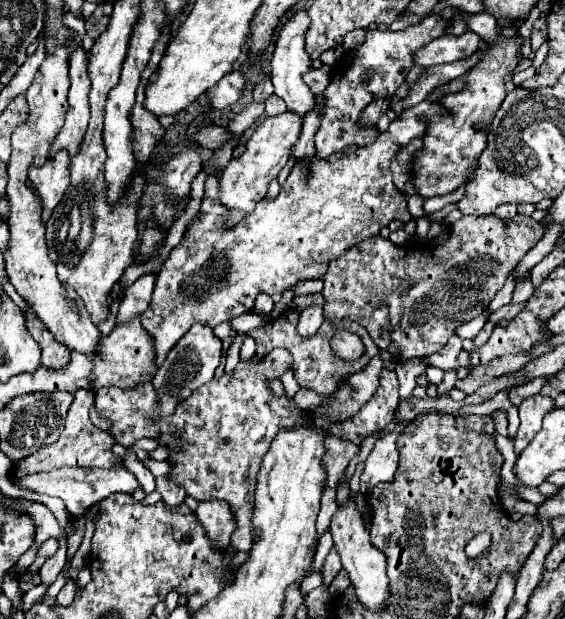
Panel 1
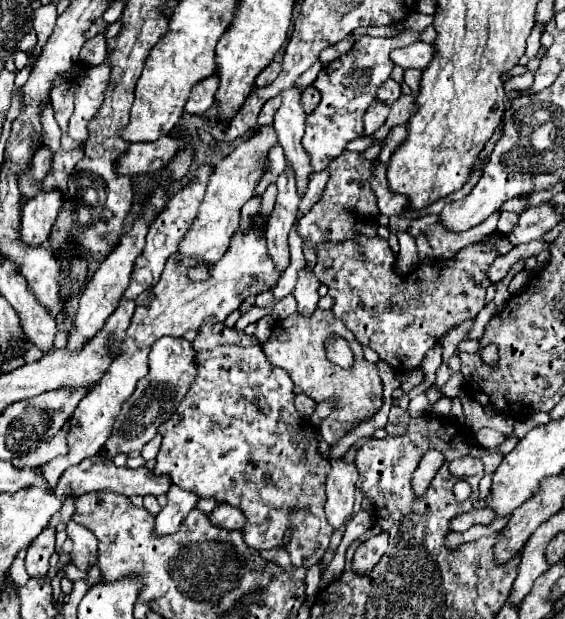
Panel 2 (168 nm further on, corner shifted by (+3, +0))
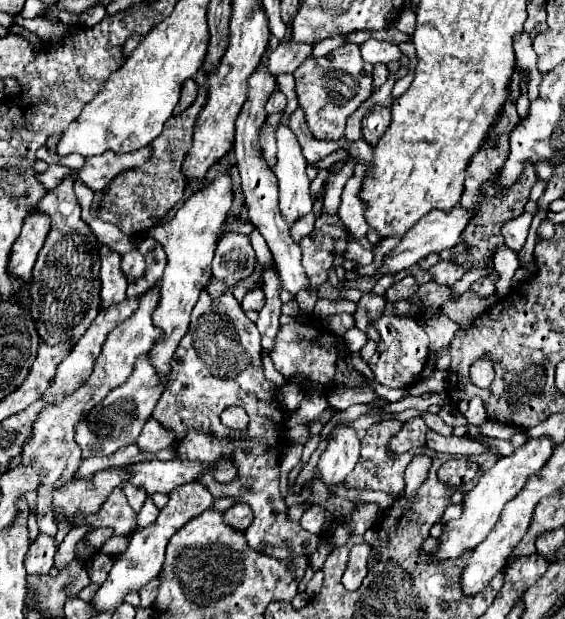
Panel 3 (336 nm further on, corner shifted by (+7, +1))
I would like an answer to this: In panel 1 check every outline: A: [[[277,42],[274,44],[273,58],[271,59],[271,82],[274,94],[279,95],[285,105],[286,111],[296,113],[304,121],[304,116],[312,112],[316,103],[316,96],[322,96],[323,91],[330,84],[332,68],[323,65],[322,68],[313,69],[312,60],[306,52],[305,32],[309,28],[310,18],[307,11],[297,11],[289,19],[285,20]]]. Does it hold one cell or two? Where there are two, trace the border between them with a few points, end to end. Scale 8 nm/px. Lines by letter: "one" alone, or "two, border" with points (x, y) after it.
A: two, border (312, 67), (302, 76), (302, 80), (315, 96)

